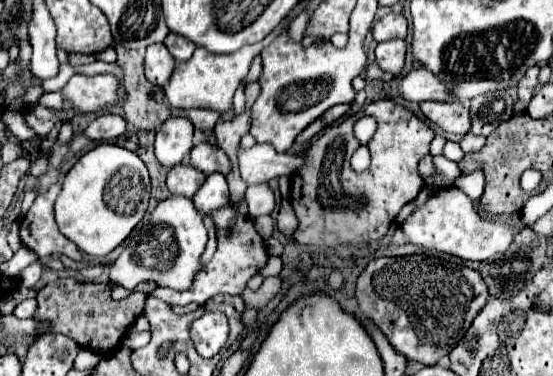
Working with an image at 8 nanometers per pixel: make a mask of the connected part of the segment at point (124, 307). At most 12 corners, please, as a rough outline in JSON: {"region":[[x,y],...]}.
{"region":[[58,278],[38,292],[36,320],[78,346],[118,350],[146,294]]}

